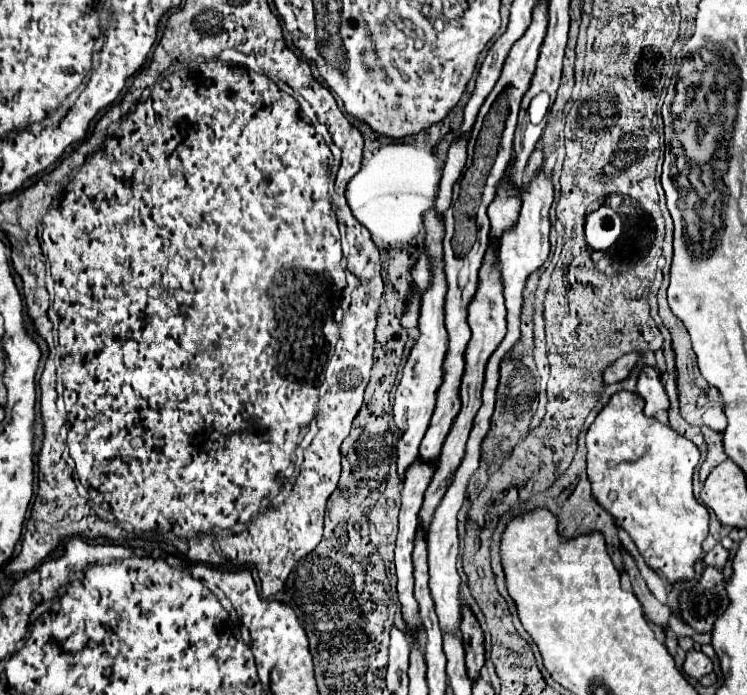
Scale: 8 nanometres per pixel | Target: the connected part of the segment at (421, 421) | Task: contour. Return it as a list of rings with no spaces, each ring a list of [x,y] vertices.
[[[429,211],[425,215],[425,225],[427,225],[427,253],[433,257],[433,287],[425,291],[421,299],[421,315],[419,315],[419,339],[413,345],[407,363],[403,367],[403,377],[395,393],[395,405],[393,405],[393,419],[395,425],[401,433],[397,441],[397,467],[399,467],[399,477],[413,459],[419,455],[419,443],[429,427],[429,419],[433,415],[435,407],[435,391],[441,385],[441,363],[445,359],[445,325],[443,325],[443,301],[445,301],[445,275],[441,271],[441,239],[445,235],[443,221],[437,217],[435,211]]]

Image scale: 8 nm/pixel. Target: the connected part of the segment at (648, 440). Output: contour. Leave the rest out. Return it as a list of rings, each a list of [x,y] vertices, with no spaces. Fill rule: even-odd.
[[[653,367],[641,369],[637,393],[615,393],[611,401],[603,407],[603,411],[595,417],[593,425],[587,431],[587,475],[591,481],[593,499],[629,533],[643,561],[661,577],[665,577],[671,585],[675,585],[677,581],[695,579],[695,561],[703,555],[701,545],[709,533],[709,511],[693,497],[691,487],[693,469],[699,463],[699,449],[689,439],[677,435],[671,427],[659,423],[657,419],[645,419],[645,415],[657,417],[657,413],[669,411],[669,397],[663,389],[659,373]],[[609,493],[617,493],[615,501],[609,499]]]

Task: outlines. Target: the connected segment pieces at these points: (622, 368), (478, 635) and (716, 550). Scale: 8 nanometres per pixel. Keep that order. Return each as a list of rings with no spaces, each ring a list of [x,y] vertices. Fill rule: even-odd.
[[[629,353],[629,355],[623,355],[621,359],[617,359],[617,363],[613,365],[613,367],[607,367],[605,369],[605,375],[603,375],[603,381],[607,383],[607,385],[611,385],[611,383],[621,383],[623,379],[627,379],[629,377],[629,373],[631,373],[631,369],[637,365],[637,361],[641,359],[643,355],[641,353]]]
[[[463,607],[461,611],[461,635],[467,653],[469,679],[477,679],[479,669],[485,663],[485,645],[483,645],[483,631],[469,607]]]
[[[717,543],[705,557],[703,557],[703,561],[705,561],[705,565],[711,565],[711,567],[717,567],[717,569],[723,569],[725,567],[725,563],[727,563],[727,557],[729,557],[729,551],[721,545],[721,543]]]

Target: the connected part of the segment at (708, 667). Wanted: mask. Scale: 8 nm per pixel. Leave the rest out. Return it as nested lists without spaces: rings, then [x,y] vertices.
[[[689,651],[687,657],[685,657],[683,669],[685,669],[687,675],[699,679],[699,677],[703,677],[703,675],[707,675],[707,673],[713,671],[713,663],[711,663],[711,659],[705,653],[701,653],[701,651]]]

